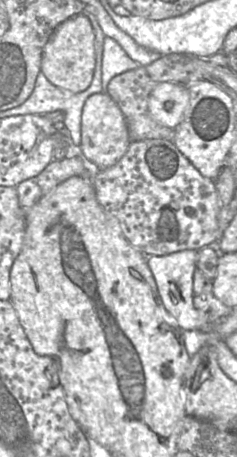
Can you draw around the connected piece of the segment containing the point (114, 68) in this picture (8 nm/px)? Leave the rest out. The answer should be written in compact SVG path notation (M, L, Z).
M109 36L105 38L102 57L102 87L104 92L107 92L107 85L114 76L139 66L140 64L131 59L114 38Z

